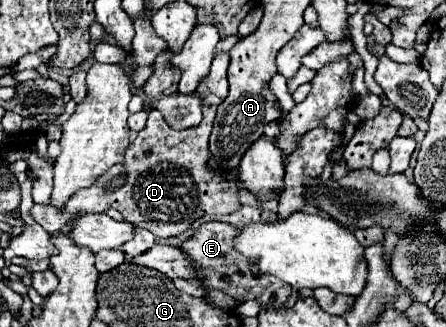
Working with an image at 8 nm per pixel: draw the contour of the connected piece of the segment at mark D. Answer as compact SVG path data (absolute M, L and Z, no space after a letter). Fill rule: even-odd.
M207 94L201 96L203 102L203 122L195 128L185 128L185 130L175 130L169 124L165 124L163 114L159 110L151 110L149 112L149 120L147 126L139 132L139 136L129 144L123 164L115 164L113 168L109 168L107 174L99 176L99 182L95 182L91 188L83 188L79 192L75 192L71 196L71 200L63 206L63 208L55 208L53 204L33 204L31 208L31 216L37 224L41 224L47 232L57 232L63 228L63 224L67 224L67 220L71 220L77 214L85 214L85 212L105 212L107 208L115 208L123 214L123 218L135 226L141 226L149 232L153 232L155 236L161 238L169 238L169 236L179 236L183 234L195 220L203 218L203 216L215 216L215 214L231 214L239 208L239 192L235 188L229 188L227 182L219 176L215 176L207 162L209 162L209 134L211 134L211 126L213 126L213 118L215 118L215 110L217 104L221 102L219 98ZM121 174L125 174L125 184L117 186L117 188L105 188L109 182L117 180Z

